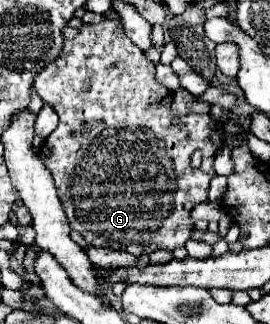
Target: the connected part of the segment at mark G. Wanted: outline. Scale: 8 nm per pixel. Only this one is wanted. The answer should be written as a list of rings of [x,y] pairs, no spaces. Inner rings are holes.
[[[106,18],[98,24],[82,24],[80,28],[66,26],[62,28],[62,38],[64,46],[60,56],[34,78],[34,88],[44,104],[52,106],[60,116],[60,124],[44,140],[40,156],[54,176],[70,226],[80,232],[90,246],[122,250],[136,256],[152,254],[154,250],[172,252],[174,248],[182,248],[194,228],[190,220],[192,208],[208,202],[208,186],[216,176],[214,156],[224,144],[222,120],[214,118],[212,126],[210,114],[192,114],[180,116],[180,124],[174,126],[174,112],[170,108],[172,92],[156,80],[156,68],[144,52],[134,44],[126,44],[128,38],[120,22]],[[196,150],[202,154],[198,170],[190,164]]]

